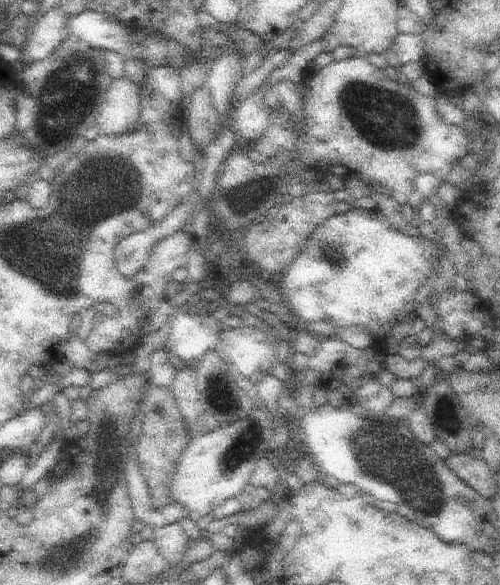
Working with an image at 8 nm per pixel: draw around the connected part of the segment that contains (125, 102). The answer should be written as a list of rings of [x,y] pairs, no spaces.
[[[125,76],[109,84],[97,116],[99,136],[121,136],[135,130],[141,114],[139,90],[141,88]]]

